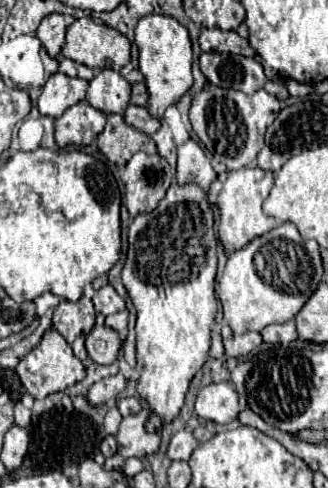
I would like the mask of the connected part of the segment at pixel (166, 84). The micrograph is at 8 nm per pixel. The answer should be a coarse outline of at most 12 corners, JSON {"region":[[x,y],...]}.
{"region":[[174,17],[134,31],[148,105],[162,119],[192,87],[192,42]]}

